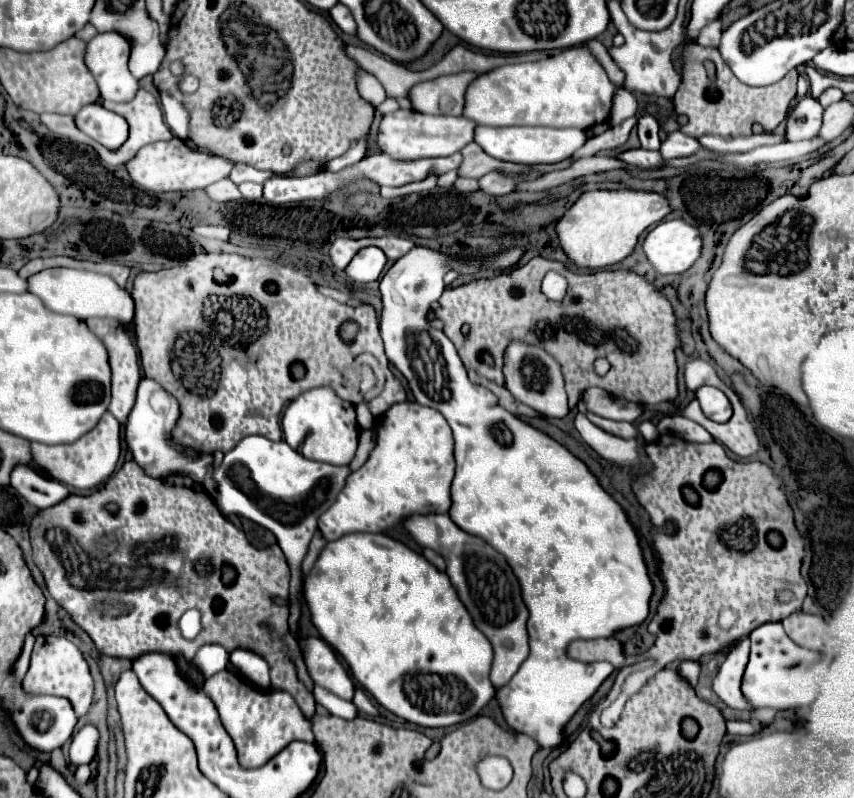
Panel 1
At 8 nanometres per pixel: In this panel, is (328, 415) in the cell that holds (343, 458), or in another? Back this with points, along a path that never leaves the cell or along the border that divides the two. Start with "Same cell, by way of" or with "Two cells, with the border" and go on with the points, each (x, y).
Same cell, by way of (327, 438)

